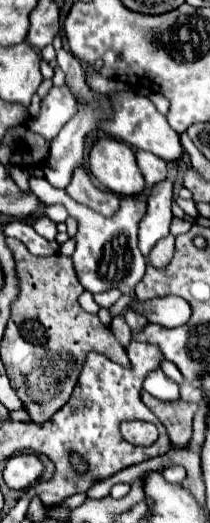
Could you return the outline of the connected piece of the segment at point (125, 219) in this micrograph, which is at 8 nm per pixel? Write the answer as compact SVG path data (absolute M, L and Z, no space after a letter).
M31 178L31 192L43 204L65 204L69 216L79 220L79 230L75 234L77 248L73 252L73 264L77 270L77 278L85 290L93 294L109 288L121 288L121 292L125 294L135 290L135 284L139 282L139 278L143 278L147 266L147 260L143 258L137 246L139 222L147 212L147 202L143 198L133 198L133 196L121 198L121 208L111 218L107 218L95 214L87 206L79 206L79 202L69 198L65 190L53 188L45 178Z

